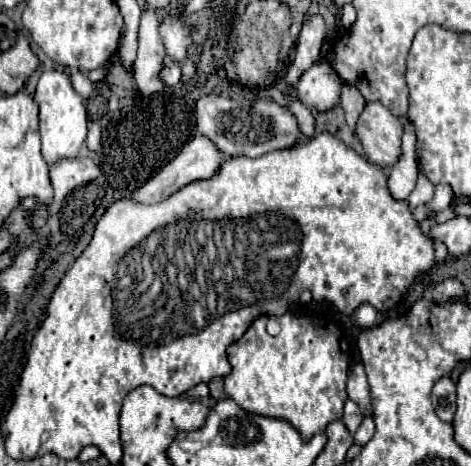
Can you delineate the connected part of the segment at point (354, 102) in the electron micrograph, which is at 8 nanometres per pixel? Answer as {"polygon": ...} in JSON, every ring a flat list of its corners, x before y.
{"polygon":[[344,84,344,88,342,88,342,102,340,102,340,104,342,104,344,114,346,114,346,124,354,130,356,120,358,120,358,116,362,114,362,110,364,110,364,106,366,106,362,94,360,94,354,86]]}

